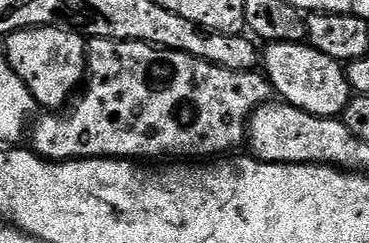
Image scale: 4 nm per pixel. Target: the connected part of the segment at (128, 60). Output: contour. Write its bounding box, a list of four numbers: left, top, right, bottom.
[31,37,273,161]

